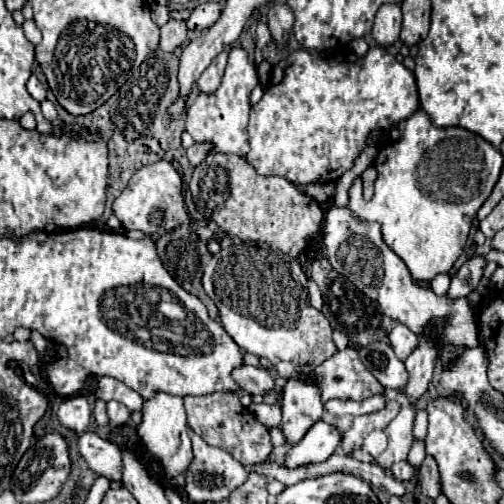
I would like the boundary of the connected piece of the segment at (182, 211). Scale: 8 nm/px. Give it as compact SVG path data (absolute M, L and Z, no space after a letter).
M164 159L150 163L150 165L142 165L132 175L132 179L130 179L128 187L122 191L122 195L114 201L112 209L126 231L138 229L146 235L176 229L178 225L182 225L184 221L190 219L186 203L184 203L184 193L182 193L182 177L174 169L174 165Z

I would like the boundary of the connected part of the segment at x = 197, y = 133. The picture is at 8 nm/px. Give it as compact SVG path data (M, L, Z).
M232 47L228 55L228 65L222 77L220 87L212 95L198 95L194 105L188 111L186 119L186 131L194 137L194 141L212 141L214 151L212 153L234 153L240 157L246 157L250 151L248 145L248 113L250 103L248 95L258 85L258 75L254 65L248 61L248 53L244 47Z

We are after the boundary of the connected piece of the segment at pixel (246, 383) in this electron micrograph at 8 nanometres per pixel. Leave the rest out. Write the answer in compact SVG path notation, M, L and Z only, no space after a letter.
M240 365L234 367L232 371L232 379L238 383L238 387L250 395L258 393L264 395L266 391L270 391L274 387L274 379L266 369L258 369L252 365Z

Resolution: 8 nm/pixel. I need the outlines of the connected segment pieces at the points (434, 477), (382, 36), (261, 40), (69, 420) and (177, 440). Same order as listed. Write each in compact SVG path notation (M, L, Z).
M426 455L418 473L422 475L422 493L428 495L428 497L438 497L438 493L440 493L440 473L438 473L438 465L436 465L432 455Z
M382 5L382 9L378 9L374 19L372 37L376 39L376 43L388 47L398 39L400 25L402 25L400 5Z
M258 23L258 29L256 29L256 35L258 35L258 43L255 48L255 66L258 67L262 62L262 47L266 47L270 43L270 31L268 31L268 25L266 23Z
M84 395L68 397L58 407L58 421L66 429L72 429L76 433L86 431L86 427L90 425L90 417L92 417L92 411L90 411L90 405Z
M156 393L152 399L148 399L144 403L142 415L144 415L144 421L138 427L138 435L142 437L144 445L146 445L146 435L152 435L148 439L146 449L164 467L166 475L170 475L170 477L186 475L186 469L192 463L194 455L192 455L192 447L190 447L190 437L188 437L188 431L186 431L186 411L184 411L182 397L168 395L168 393Z

